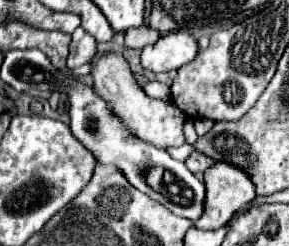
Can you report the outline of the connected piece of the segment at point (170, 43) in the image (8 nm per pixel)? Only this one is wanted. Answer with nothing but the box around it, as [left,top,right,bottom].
[141,31,197,71]

